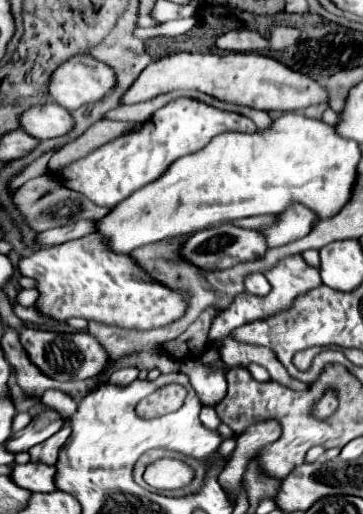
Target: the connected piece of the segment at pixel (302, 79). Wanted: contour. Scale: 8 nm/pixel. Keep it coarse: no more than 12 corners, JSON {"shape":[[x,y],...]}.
{"shape":[[174,53],[122,103],[190,89],[262,111],[328,105],[304,73],[258,53]]}

